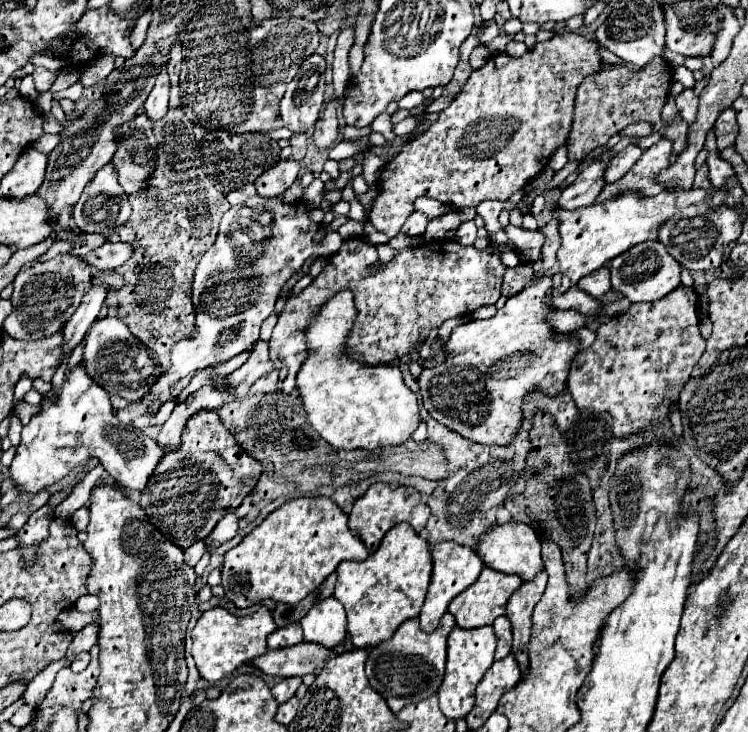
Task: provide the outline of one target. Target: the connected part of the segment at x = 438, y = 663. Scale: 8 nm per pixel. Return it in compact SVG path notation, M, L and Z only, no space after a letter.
M449 612L443 614L439 626L429 634L419 628L417 618L411 618L397 628L391 640L381 642L369 652L369 658L365 664L369 684L371 688L375 688L375 692L379 692L387 700L393 714L397 714L403 706L425 700L427 696L439 690L445 674L447 636L453 630L453 626L455 626L455 618Z

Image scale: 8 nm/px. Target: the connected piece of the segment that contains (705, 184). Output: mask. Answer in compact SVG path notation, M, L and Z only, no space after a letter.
M703 164L699 170L697 170L697 176L695 176L695 184L693 184L695 188L713 188L711 186L711 180L709 180L709 168L707 168L707 164Z

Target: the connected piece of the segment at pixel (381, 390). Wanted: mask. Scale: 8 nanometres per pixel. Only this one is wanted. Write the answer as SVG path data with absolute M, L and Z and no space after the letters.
M343 290L335 294L315 316L315 322L311 322L307 330L307 344L309 344L309 358L303 364L303 370L299 370L297 376L297 390L303 398L303 406L307 410L311 426L337 450L375 450L381 446L399 446L405 440L411 438L411 434L421 424L419 416L419 402L417 396L405 386L401 378L401 370L395 364L383 364L383 366L363 366L355 360L351 360L345 352L345 340L347 332L353 328L357 310L353 304L351 292Z

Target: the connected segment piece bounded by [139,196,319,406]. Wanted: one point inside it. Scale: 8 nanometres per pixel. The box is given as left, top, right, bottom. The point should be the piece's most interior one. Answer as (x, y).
(267, 236)

